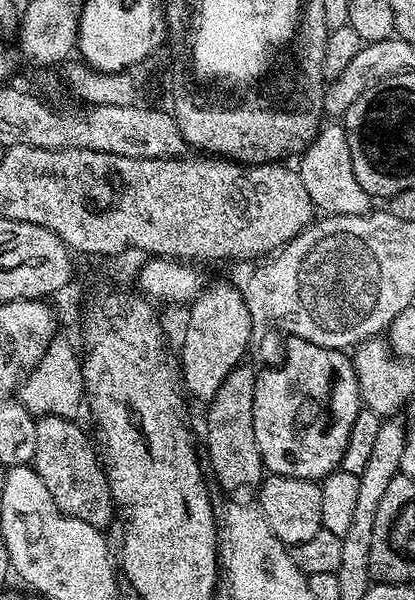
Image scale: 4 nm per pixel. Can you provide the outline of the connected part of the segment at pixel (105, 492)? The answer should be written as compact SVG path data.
M44 416L36 424L36 452L32 467L38 472L40 478L48 488L49 494L62 513L72 516L82 522L98 527L107 527L107 523L114 515L111 488L108 486L105 469L98 461L98 452L94 448L87 434L76 424L77 421L69 417Z

